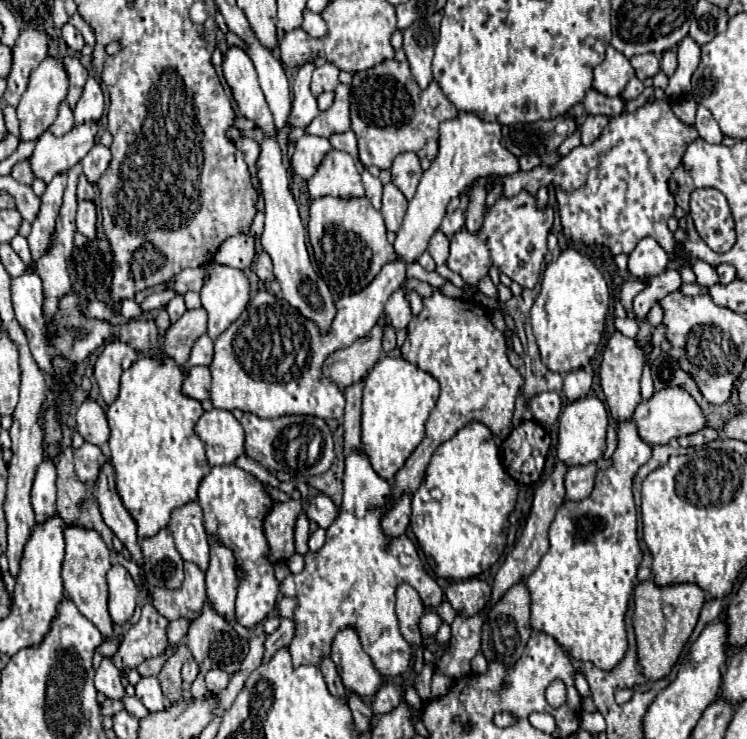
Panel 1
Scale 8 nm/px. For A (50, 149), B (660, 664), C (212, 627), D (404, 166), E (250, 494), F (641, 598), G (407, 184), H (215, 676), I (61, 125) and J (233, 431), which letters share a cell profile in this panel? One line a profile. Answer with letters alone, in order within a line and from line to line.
A
B F
C
D G
E
H
I
J

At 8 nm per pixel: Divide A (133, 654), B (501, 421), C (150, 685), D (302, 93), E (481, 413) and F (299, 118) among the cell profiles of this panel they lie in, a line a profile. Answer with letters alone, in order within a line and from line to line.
A
B E
C
D F

